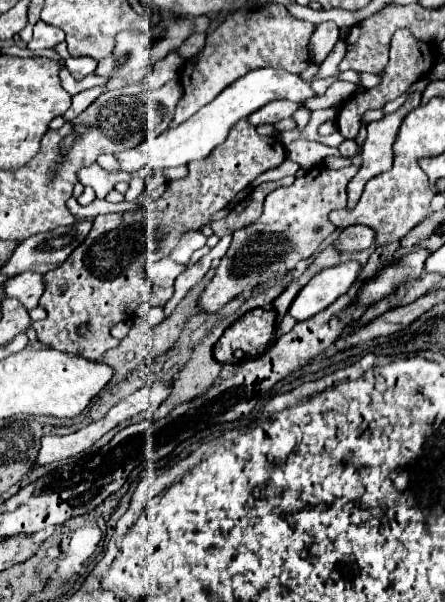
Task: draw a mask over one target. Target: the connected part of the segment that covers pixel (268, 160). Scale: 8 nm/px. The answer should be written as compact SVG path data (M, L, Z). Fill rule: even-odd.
M242 119L230 129L226 141L218 145L206 159L192 161L188 165L190 173L186 177L170 181L168 189L164 191L160 199L156 201L146 199L142 201L142 209L132 211L132 213L98 215L94 219L90 233L86 235L86 241L82 241L82 245L78 245L78 249L74 249L72 255L62 265L42 275L44 293L40 297L40 307L46 309L48 317L44 321L32 323L32 327L36 329L38 341L58 351L66 351L66 353L80 351L84 357L100 361L108 349L118 345L118 339L110 335L112 325L132 319L136 309L150 297L152 285L150 285L150 279L146 277L146 265L150 265L152 261L160 261L162 257L168 257L168 253L174 249L174 245L178 245L184 233L198 231L204 225L208 225L212 221L212 215L222 211L238 191L248 187L262 173L278 167L284 159L286 159L286 149L282 153L282 143L276 137L258 135L258 131L246 119ZM80 323L90 325L90 331L86 333L86 337L78 335Z

